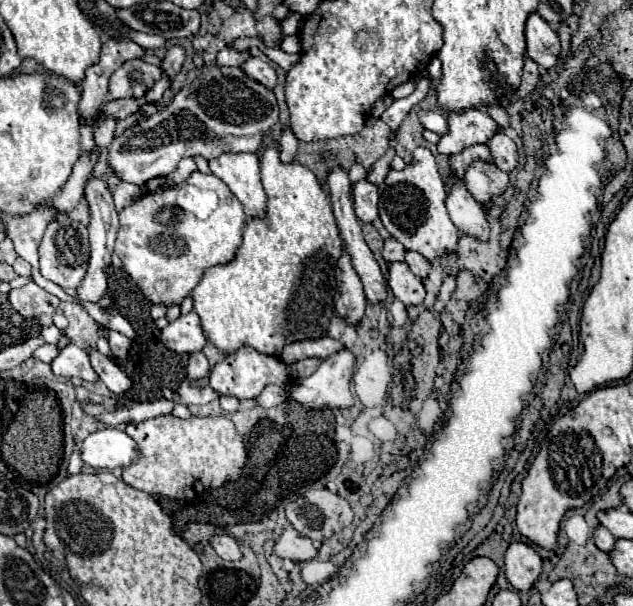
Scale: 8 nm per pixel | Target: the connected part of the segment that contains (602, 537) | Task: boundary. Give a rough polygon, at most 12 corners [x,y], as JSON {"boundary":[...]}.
{"boundary":[[604,526],[594,530],[594,542],[600,550],[612,552],[614,538]]}

